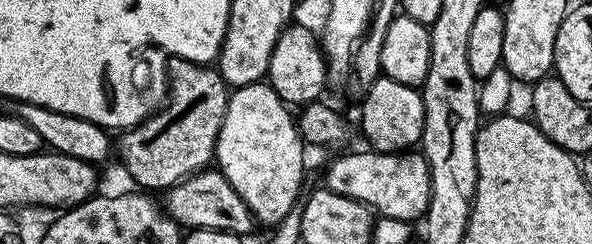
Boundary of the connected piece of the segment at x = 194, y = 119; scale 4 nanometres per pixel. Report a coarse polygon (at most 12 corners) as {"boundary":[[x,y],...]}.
{"boundary":[[168,57],[165,104],[122,134],[117,157],[143,191],[215,160],[229,86]]}

